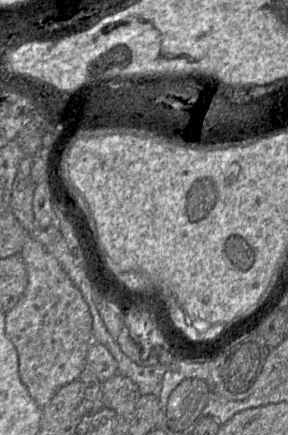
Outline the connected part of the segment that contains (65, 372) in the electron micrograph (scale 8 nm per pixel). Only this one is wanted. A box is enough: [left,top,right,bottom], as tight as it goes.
[5,236,93,408]

